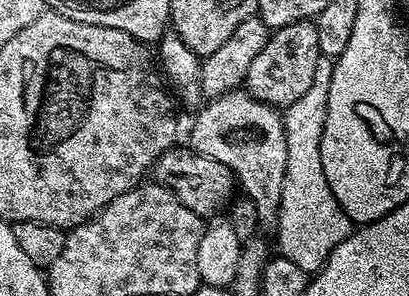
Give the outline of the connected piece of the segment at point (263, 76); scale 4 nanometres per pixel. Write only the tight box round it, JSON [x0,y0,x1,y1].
[243,21,321,109]

